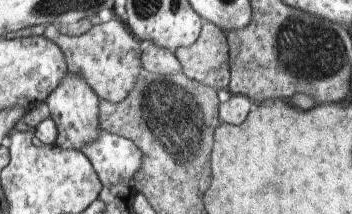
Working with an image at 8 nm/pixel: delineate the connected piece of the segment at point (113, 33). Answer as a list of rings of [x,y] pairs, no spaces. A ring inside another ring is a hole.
[[[114,18],[109,22],[92,26],[82,36],[61,34],[53,25],[48,25],[42,36],[60,46],[66,54],[68,73],[72,76],[82,76],[99,100],[122,102],[134,89],[140,72],[143,72],[142,64],[140,64],[141,42],[129,30],[126,23]]]

